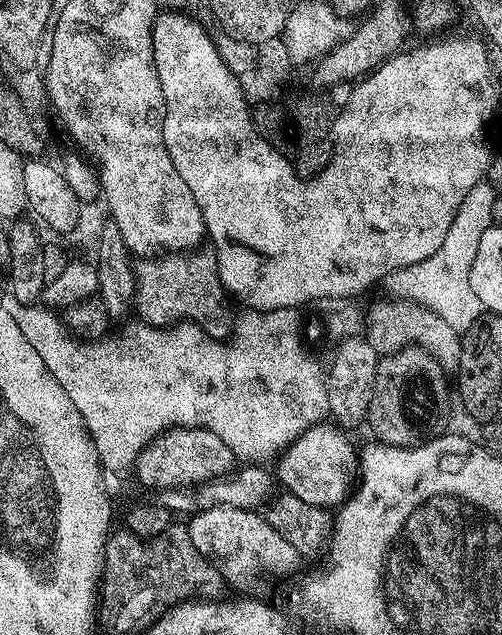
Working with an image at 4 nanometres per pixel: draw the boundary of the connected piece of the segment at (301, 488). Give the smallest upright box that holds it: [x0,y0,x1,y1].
[278,423,358,507]

